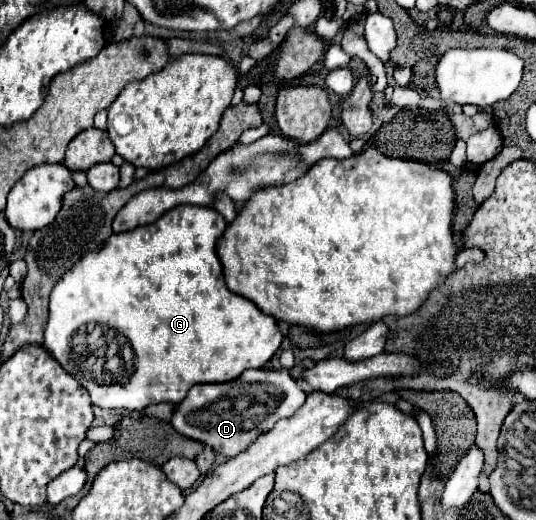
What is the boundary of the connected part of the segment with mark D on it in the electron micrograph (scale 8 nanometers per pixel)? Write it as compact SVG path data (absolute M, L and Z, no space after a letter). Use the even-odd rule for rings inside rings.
M245 370L231 382L195 384L177 406L171 424L179 434L211 446L229 460L245 452L261 434L267 434L277 420L293 416L305 398L307 394L285 370Z

